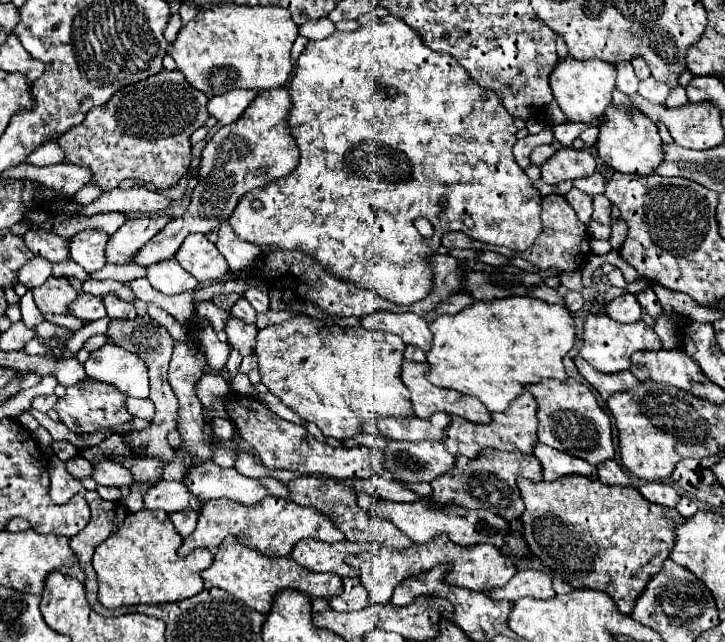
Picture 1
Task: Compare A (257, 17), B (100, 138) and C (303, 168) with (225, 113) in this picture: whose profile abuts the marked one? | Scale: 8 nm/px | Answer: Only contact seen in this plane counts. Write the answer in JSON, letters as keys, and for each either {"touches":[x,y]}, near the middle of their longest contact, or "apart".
{"A":{"touches":[234,89]},"B":{"touches":[207,108]},"C":"apart"}

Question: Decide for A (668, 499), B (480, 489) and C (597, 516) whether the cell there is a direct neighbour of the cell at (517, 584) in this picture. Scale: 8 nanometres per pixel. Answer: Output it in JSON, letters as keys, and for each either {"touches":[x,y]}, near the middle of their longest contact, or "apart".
{"A":"apart","B":"apart","C":{"touches":[548,572]}}

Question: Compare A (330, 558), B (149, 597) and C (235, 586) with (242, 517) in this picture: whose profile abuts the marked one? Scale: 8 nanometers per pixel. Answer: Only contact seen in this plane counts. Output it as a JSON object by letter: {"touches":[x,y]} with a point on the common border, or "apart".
{"A":{"touches":[315,539]},"B":{"touches":[192,551]},"C":{"touches":[250,547]}}

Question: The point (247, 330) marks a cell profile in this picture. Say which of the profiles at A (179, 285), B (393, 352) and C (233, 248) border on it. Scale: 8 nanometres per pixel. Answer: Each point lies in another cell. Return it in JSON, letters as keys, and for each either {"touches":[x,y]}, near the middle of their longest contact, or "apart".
{"A":"apart","B":{"touches":[256,341]},"C":"apart"}

